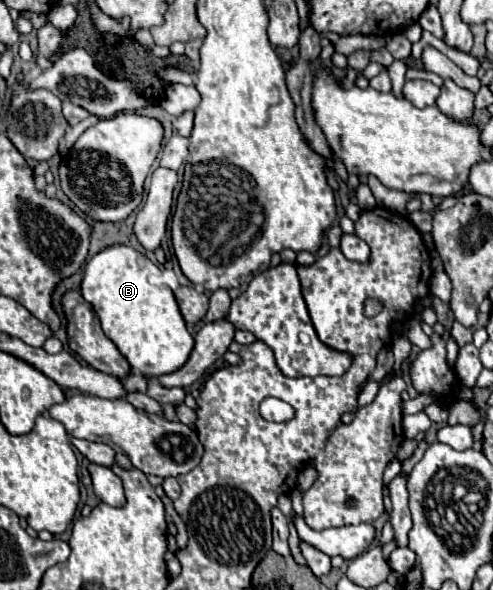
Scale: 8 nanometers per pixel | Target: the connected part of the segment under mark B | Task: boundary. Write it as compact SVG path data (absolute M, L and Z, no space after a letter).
M114 245L94 255L86 265L82 279L82 297L92 305L106 337L118 347L134 371L140 371L146 377L160 377L174 373L188 361L194 349L194 337L186 329L186 321L178 309L174 293L168 285L162 283L162 271L136 249L128 245Z

